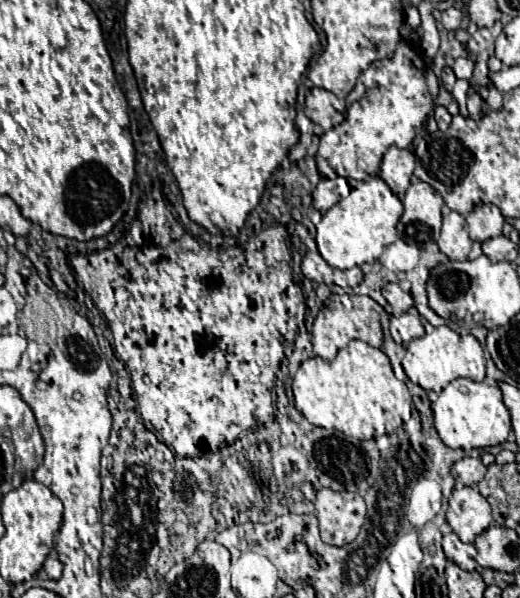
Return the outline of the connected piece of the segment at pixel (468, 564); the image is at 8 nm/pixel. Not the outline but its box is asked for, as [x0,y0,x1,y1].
[443,532,477,570]

